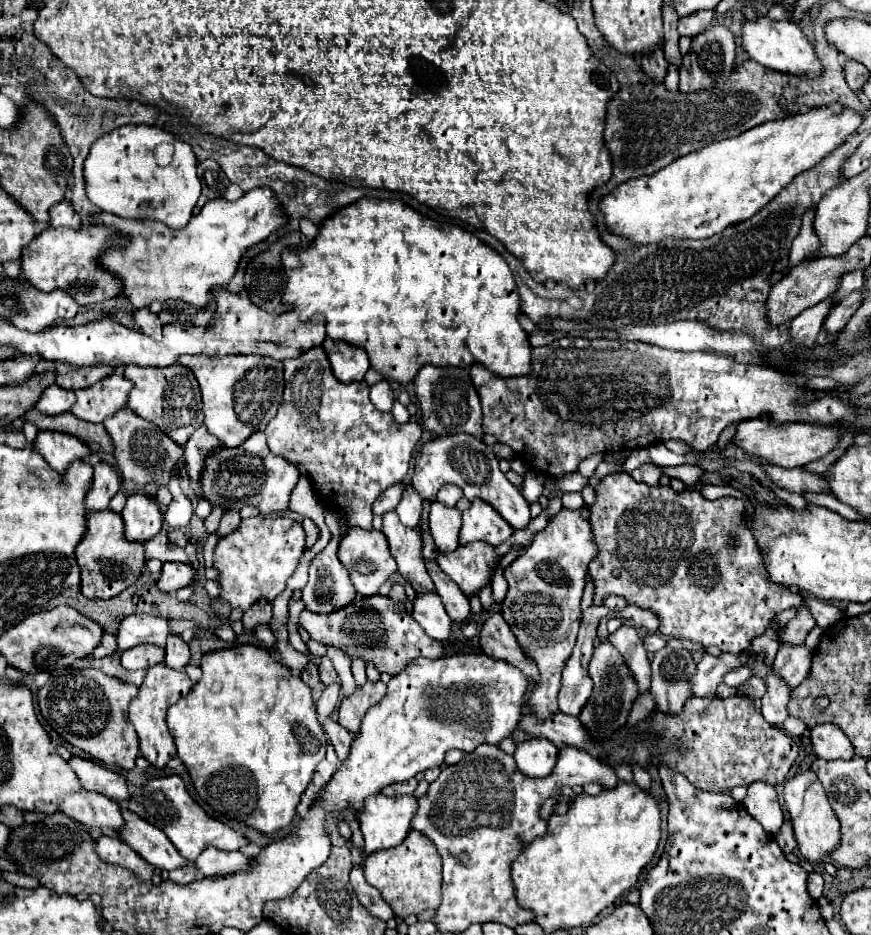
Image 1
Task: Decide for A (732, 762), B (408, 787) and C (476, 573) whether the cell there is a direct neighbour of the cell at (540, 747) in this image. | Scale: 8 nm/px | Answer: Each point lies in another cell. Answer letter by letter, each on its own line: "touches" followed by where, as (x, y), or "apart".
A: touches (547, 739)
B: apart
C: apart

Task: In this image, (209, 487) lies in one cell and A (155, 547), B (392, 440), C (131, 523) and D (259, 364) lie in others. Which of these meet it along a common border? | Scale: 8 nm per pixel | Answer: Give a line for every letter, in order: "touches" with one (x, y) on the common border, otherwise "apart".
A: apart
B: touches (275, 453)
C: apart
D: touches (241, 443)

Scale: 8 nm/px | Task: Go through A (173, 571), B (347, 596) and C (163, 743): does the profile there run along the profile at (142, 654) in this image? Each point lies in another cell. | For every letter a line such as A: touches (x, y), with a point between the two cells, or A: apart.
A: apart
B: apart
C: touches (154, 665)

